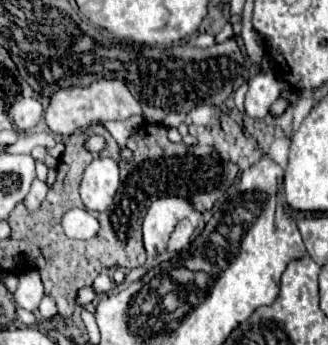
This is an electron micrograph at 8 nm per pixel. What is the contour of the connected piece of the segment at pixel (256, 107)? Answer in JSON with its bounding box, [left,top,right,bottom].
[245,72,285,118]

